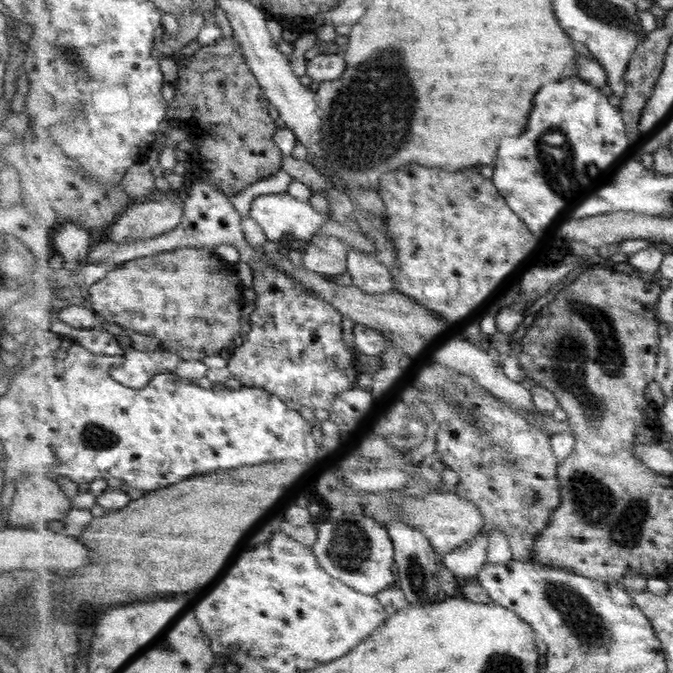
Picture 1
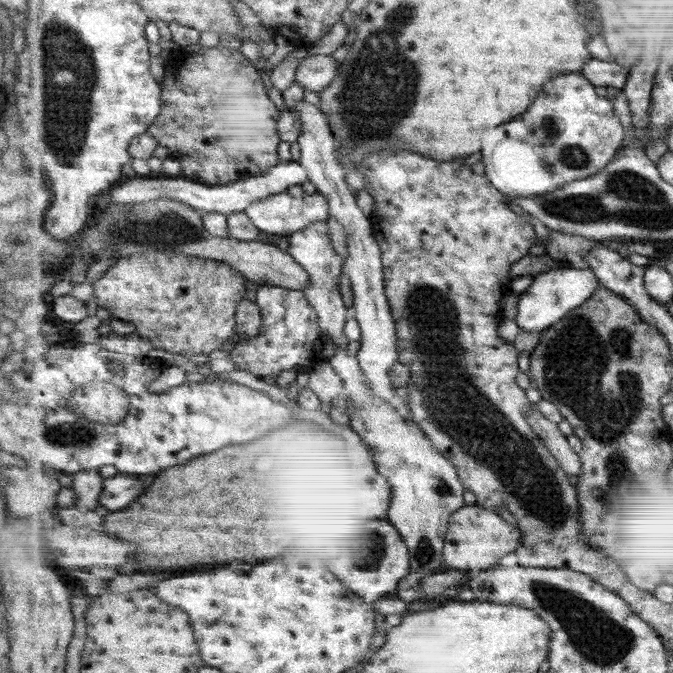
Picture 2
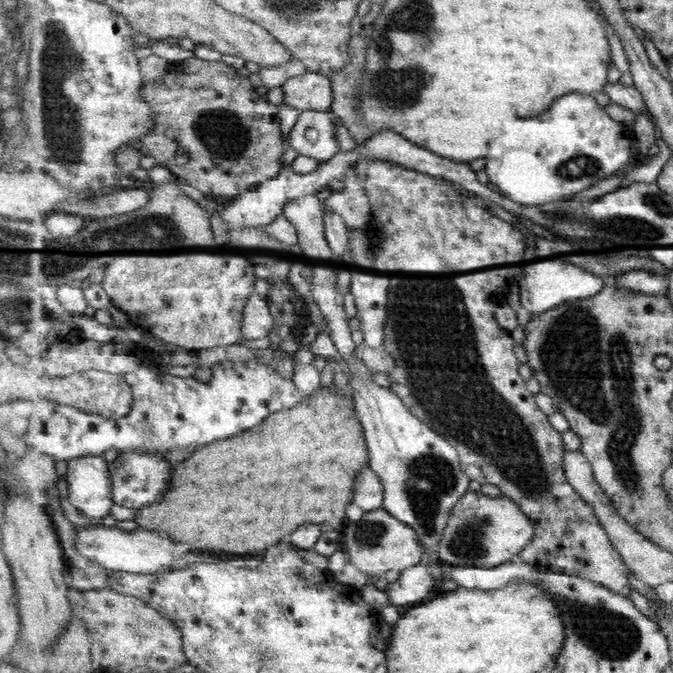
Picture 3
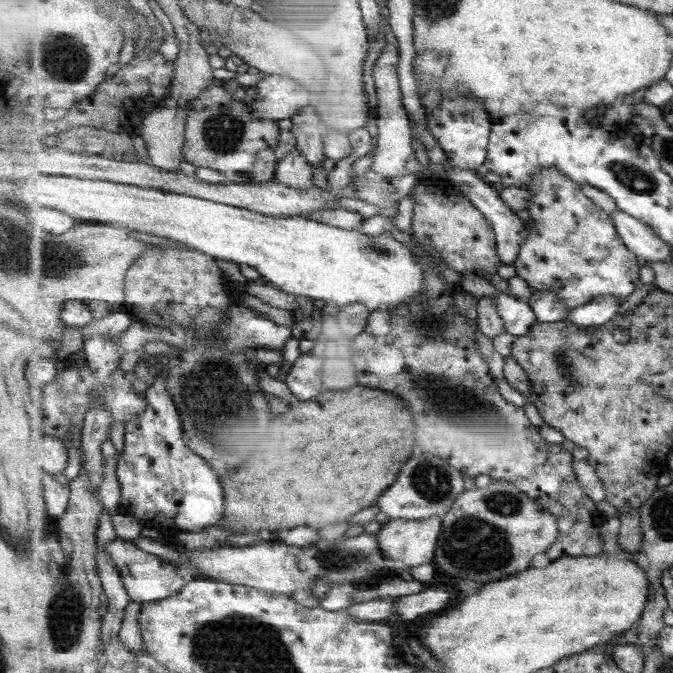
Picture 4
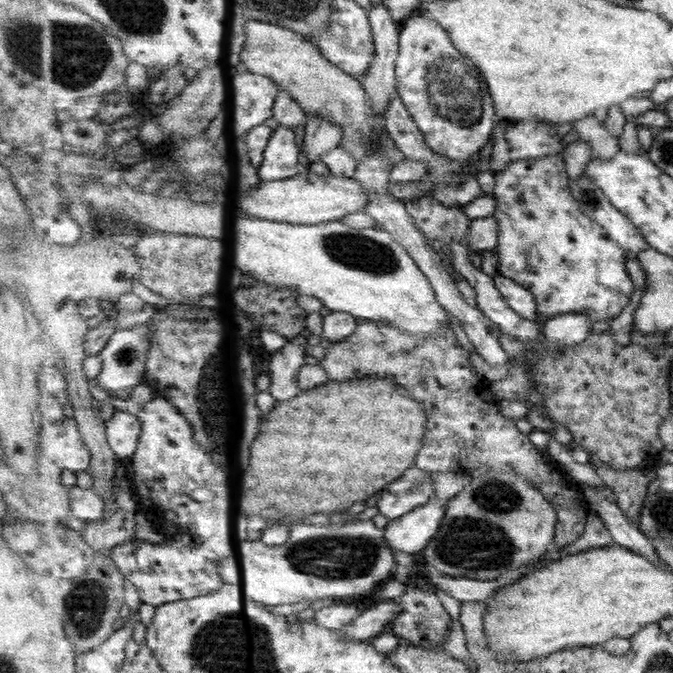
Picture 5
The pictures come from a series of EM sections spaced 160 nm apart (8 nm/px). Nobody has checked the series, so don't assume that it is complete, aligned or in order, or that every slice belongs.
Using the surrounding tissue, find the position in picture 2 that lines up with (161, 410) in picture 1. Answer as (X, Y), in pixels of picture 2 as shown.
(152, 402)

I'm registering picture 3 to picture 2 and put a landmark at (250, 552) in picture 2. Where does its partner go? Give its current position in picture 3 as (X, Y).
(250, 547)

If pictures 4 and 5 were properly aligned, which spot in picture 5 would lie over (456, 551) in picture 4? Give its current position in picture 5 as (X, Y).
(445, 551)

